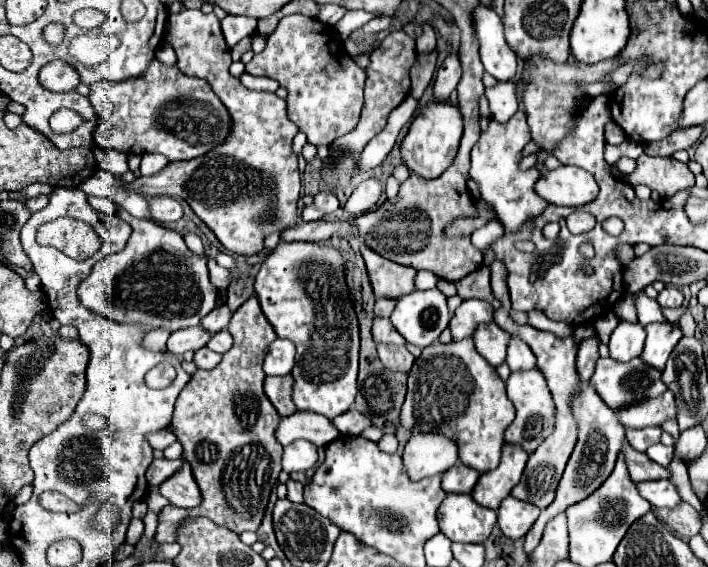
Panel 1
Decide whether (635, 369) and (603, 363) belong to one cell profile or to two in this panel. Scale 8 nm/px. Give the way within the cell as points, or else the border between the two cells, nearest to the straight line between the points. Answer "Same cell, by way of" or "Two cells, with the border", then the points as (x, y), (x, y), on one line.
Same cell, by way of (619, 369)

